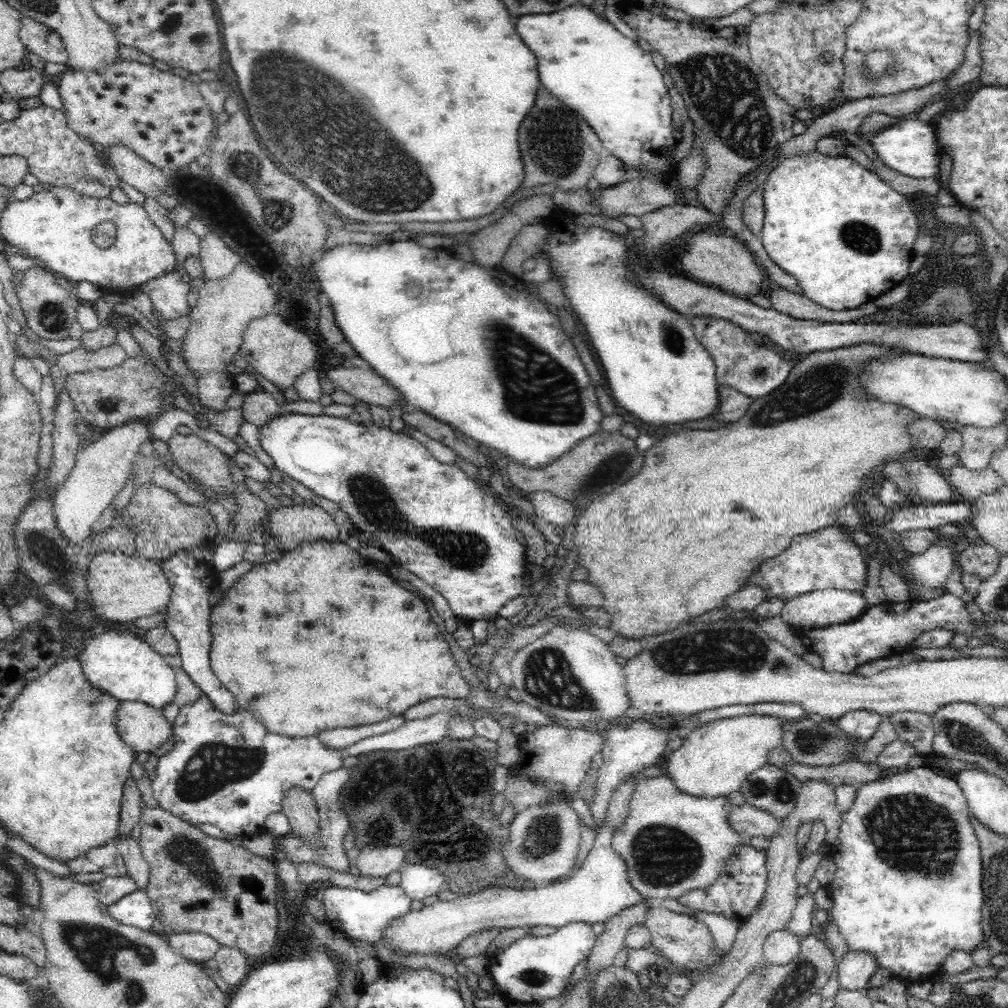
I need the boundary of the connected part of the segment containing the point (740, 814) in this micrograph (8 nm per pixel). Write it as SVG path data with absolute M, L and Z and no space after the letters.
M748 803L740 806L733 805L728 813L727 821L734 832L746 839L762 836L767 840L777 833L779 824L782 822L765 810L760 810Z

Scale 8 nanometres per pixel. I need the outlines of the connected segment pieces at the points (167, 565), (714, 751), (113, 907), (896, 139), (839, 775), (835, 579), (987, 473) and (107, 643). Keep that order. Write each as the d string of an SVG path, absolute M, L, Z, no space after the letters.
M188 552L175 553L168 561L158 563L171 583L171 601L164 609L166 629L178 642L181 666L201 692L208 695L215 706L223 712L232 712L236 706L234 695L216 677L211 667L211 604L209 601L213 588L213 575L204 564L198 562Z
M754 714L703 723L698 728L693 729L683 740L682 746L678 750L670 753L665 764L665 776L670 778L682 793L690 794L693 797L727 796L731 792L739 791L746 778L767 763L767 754L770 750L782 744L785 726L786 722L780 718Z
M136 889L106 907L113 919L120 924L149 931L155 920L152 901L145 890Z
M922 120L898 121L896 128L885 128L880 134L876 134L870 140L876 154L886 164L886 167L897 170L912 178L933 178L940 180L940 159L939 139L932 122L922 122Z
M858 760L844 761L830 766L808 766L807 764L792 763L782 767L792 774L800 783L816 780L824 781L834 787L840 785L856 785L878 780L884 768L877 764L862 764Z
M840 526L825 527L824 530L796 536L785 552L764 562L746 584L760 585L766 589L764 599L774 597L786 602L801 594L828 587L860 590L867 585L867 570L868 564L862 558L858 545L840 530Z
M960 461L951 468L948 480L953 489L969 500L974 500L986 492L992 492L1003 482L1002 477L990 466L980 470L970 470Z
M102 632L100 636L88 638L78 655L88 682L119 701L144 702L160 710L173 701L176 694L174 670L138 636Z

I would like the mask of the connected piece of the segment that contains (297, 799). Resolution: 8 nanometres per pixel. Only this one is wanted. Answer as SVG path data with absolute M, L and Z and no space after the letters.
M290 787L281 798L281 807L289 819L291 833L298 833L308 843L317 843L319 814L313 793L302 787Z

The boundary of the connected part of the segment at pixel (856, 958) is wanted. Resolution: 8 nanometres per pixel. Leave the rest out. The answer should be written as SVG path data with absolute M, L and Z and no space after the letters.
M848 951L835 966L838 984L843 990L867 989L868 981L880 966L868 953Z

